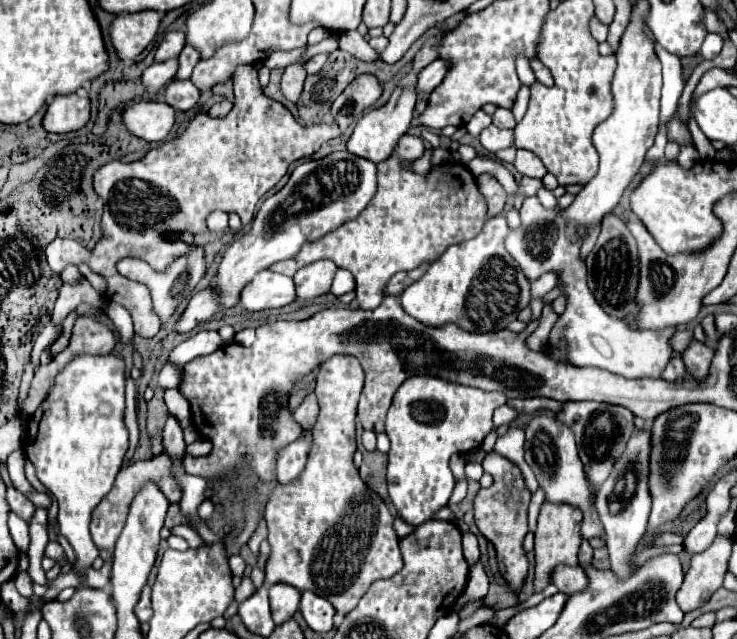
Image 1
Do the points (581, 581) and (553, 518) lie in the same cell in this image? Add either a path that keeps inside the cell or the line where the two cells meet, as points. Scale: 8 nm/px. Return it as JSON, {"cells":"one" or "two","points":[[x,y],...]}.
{"cells":"two","points":[[550,583],[550,575],[553,571],[553,568],[555,568],[556,565],[578,565]]}

